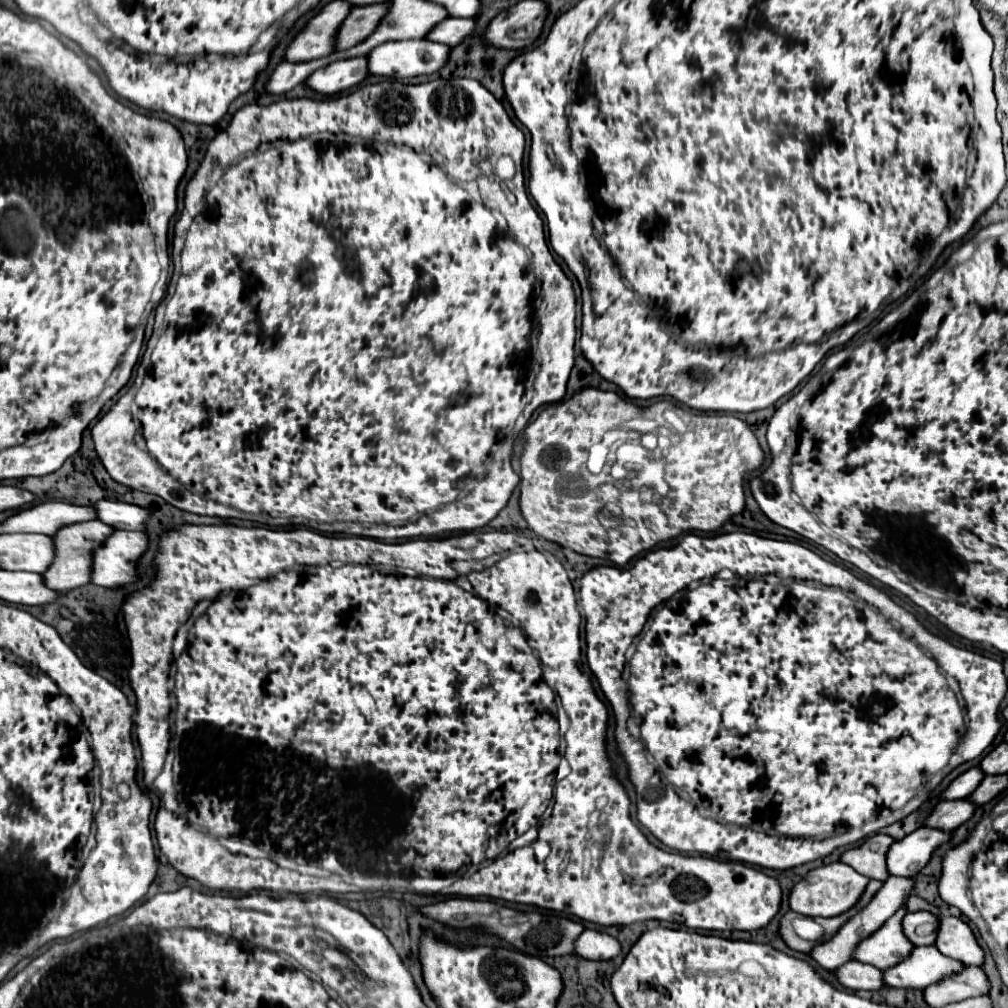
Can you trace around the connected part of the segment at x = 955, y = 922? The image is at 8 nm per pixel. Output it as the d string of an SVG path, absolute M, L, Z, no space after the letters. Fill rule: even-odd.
M940 917L934 947L942 955L958 959L964 965L982 965L984 961L984 951L976 943L972 929L958 917Z

